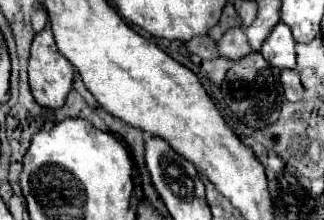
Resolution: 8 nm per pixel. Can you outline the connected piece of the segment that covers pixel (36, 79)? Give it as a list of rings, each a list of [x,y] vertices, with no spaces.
[[[46,22],[44,30],[34,36],[28,64],[30,88],[32,96],[40,106],[60,108],[66,102],[68,92],[72,90],[74,66],[58,52],[50,22]]]

